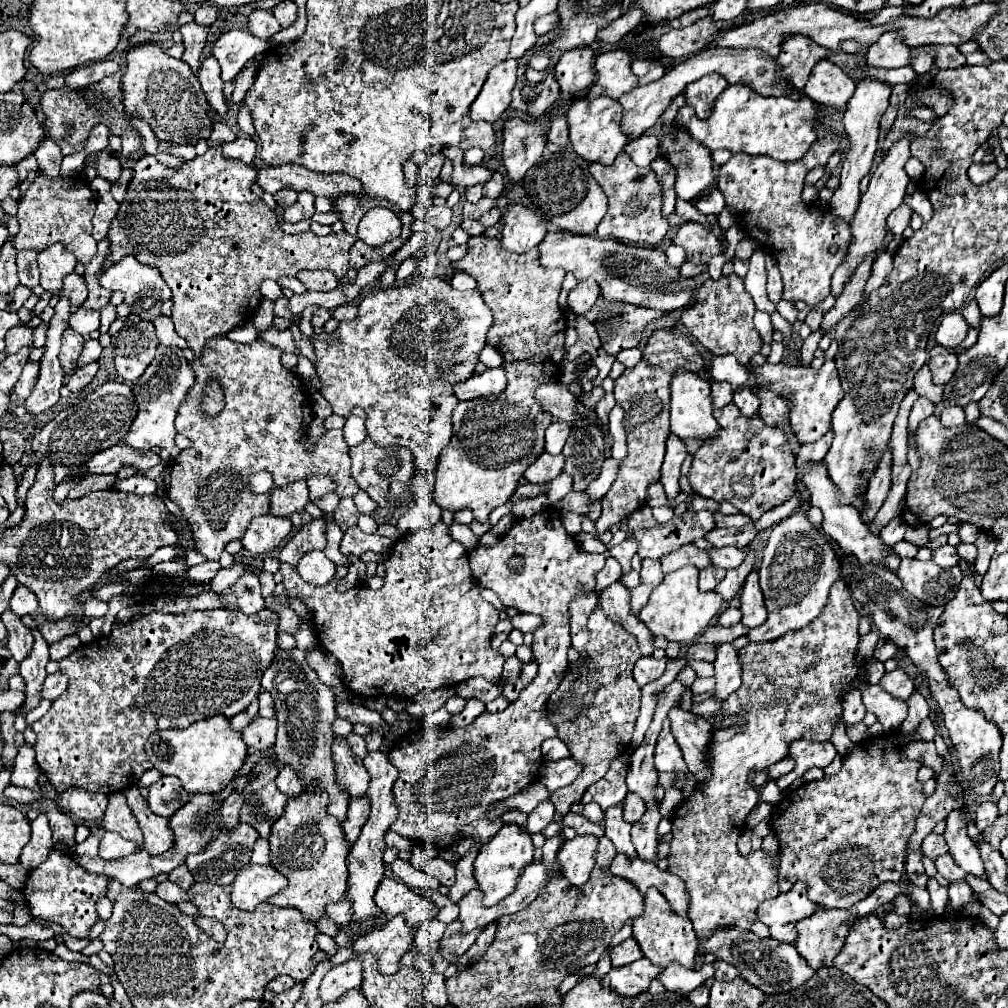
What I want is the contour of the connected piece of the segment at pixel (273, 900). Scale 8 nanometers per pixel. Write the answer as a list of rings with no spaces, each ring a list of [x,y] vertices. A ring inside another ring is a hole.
[[[303,791],[299,797],[289,799],[283,815],[275,821],[269,835],[271,847],[271,865],[287,877],[289,885],[267,899],[267,903],[275,907],[293,907],[303,913],[305,919],[315,923],[323,913],[327,903],[341,901],[347,891],[347,863],[345,857],[349,853],[349,845],[345,843],[345,835],[337,819],[325,815],[327,795],[315,795]]]

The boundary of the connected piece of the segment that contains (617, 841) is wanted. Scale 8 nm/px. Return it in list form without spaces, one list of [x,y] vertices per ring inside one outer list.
[[[619,803],[615,807],[609,807],[605,811],[605,817],[607,817],[605,835],[613,841],[617,853],[625,853],[625,855],[629,855],[629,859],[635,859],[637,853],[635,853],[635,847],[631,843],[631,825],[625,823],[623,817],[621,817],[621,813],[623,813],[621,805],[623,803]]]

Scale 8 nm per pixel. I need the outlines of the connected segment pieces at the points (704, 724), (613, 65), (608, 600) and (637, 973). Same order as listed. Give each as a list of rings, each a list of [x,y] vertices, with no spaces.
[[[673,707],[673,711],[669,711],[669,721],[689,771],[697,775],[697,779],[709,779],[709,771],[703,763],[705,745],[709,743],[709,731],[711,731],[709,721],[689,711],[683,711],[681,707]]]
[[[607,51],[595,61],[595,83],[585,99],[607,95],[619,99],[637,87],[637,77],[631,71],[631,55],[627,51]]]
[[[613,583],[613,585],[605,587],[599,593],[599,607],[605,611],[605,615],[611,621],[619,623],[625,631],[635,635],[643,655],[653,655],[653,635],[643,623],[639,623],[637,617],[633,617],[631,609],[629,609],[627,587],[623,587],[621,583]]]
[[[641,957],[635,963],[625,967],[613,967],[607,975],[603,975],[601,985],[605,989],[613,989],[619,995],[635,997],[649,987],[649,983],[661,973],[661,967],[649,963],[649,959]]]

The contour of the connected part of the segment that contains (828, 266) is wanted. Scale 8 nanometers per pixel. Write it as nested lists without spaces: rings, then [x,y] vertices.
[[[819,125],[817,141],[799,161],[783,163],[767,155],[737,153],[719,167],[717,187],[727,205],[739,211],[739,223],[745,233],[761,245],[775,247],[775,261],[783,277],[783,299],[787,301],[805,301],[809,305],[823,301],[831,293],[829,279],[841,265],[841,259],[845,259],[845,247],[849,247],[849,225],[839,221],[837,229],[833,229],[833,215],[823,215],[823,207],[817,203],[805,205],[801,201],[805,175],[813,167],[825,165],[837,151],[837,145],[839,137],[829,133],[825,125]]]

